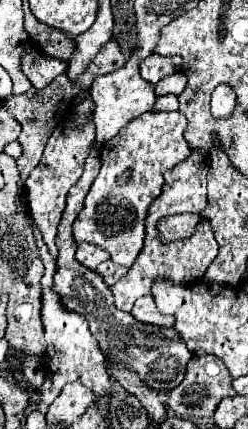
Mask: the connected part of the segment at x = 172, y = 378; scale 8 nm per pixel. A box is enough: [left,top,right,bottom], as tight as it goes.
[56,143,192,389]

